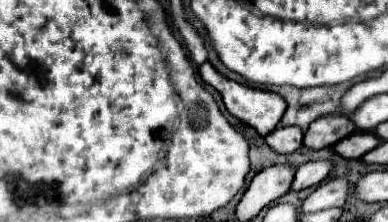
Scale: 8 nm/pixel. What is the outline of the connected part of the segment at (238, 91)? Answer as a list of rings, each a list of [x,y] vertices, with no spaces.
[[[205,62],[203,66],[199,66],[199,74],[203,78],[203,82],[211,84],[221,96],[223,96],[223,104],[227,108],[227,112],[235,118],[239,118],[241,122],[249,124],[251,128],[255,128],[261,136],[267,136],[271,130],[277,128],[279,120],[283,118],[285,114],[285,102],[279,94],[273,94],[273,92],[265,92],[265,90],[257,90],[257,88],[249,88],[249,86],[243,86],[243,84],[237,84],[233,80],[227,80],[223,78],[209,62]]]

